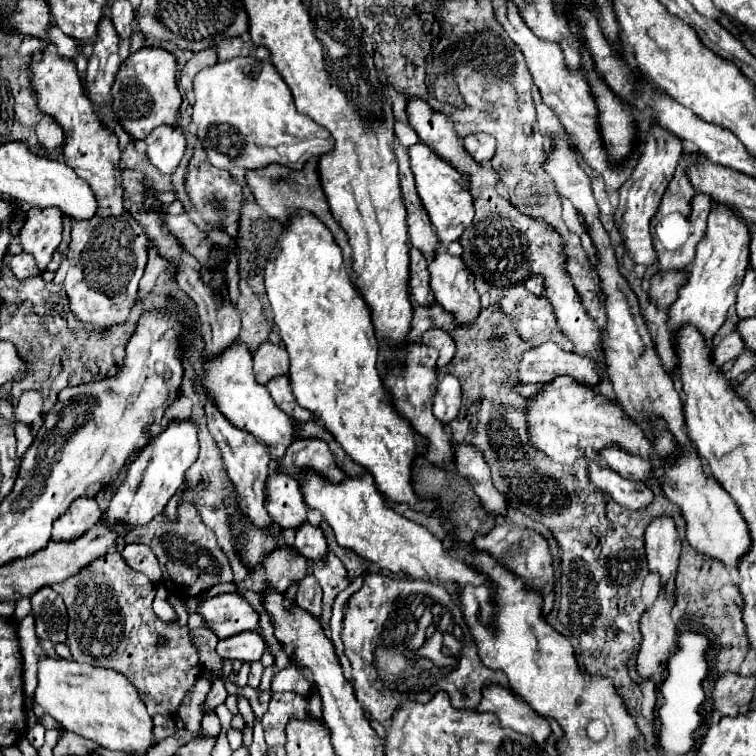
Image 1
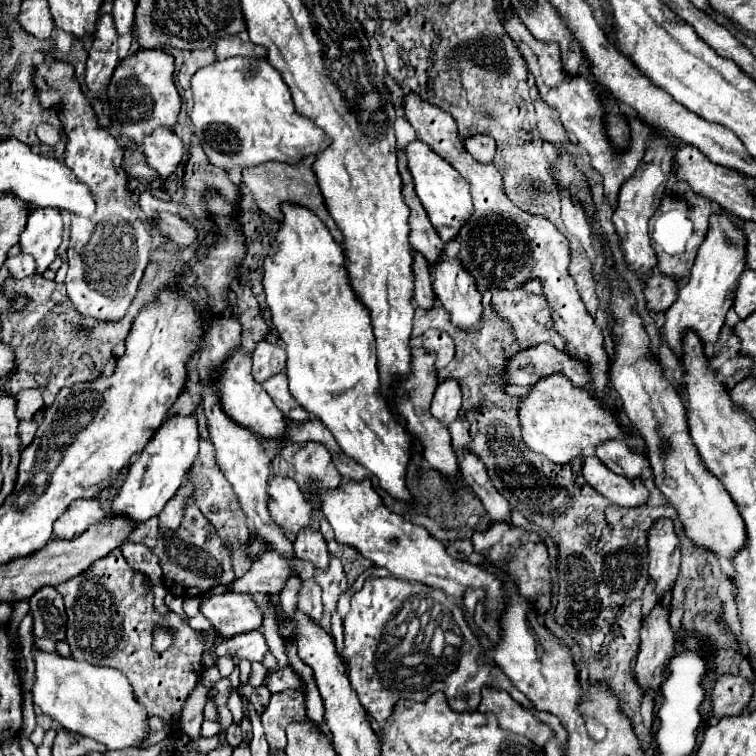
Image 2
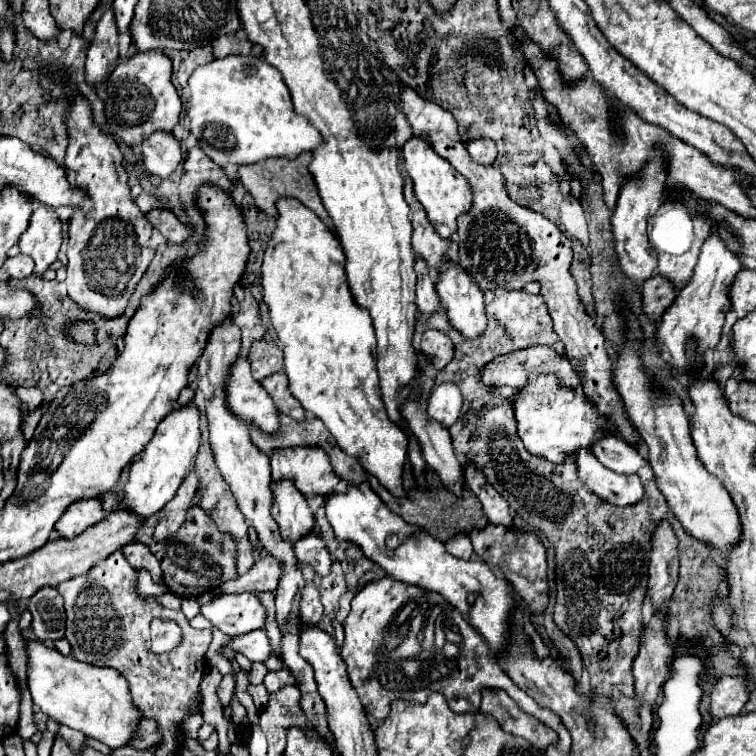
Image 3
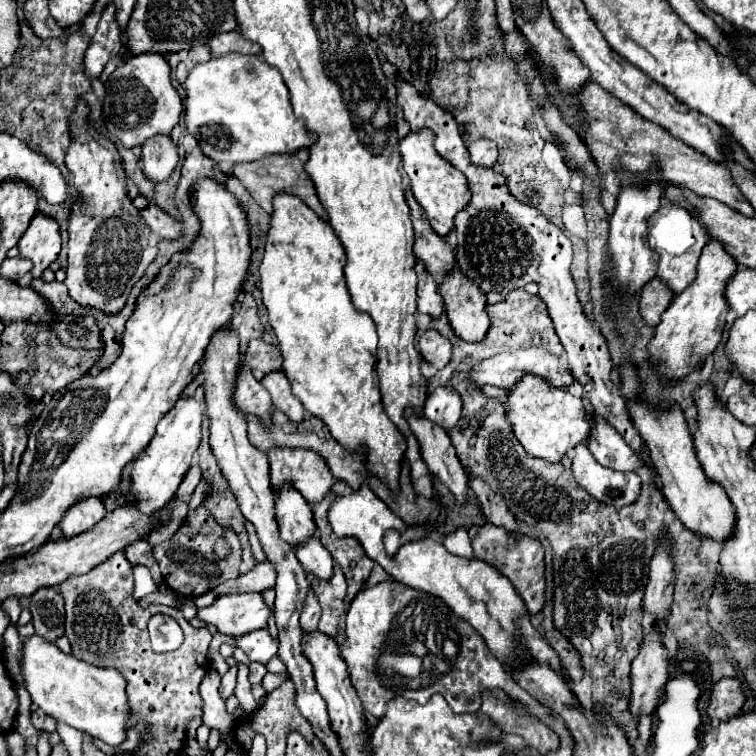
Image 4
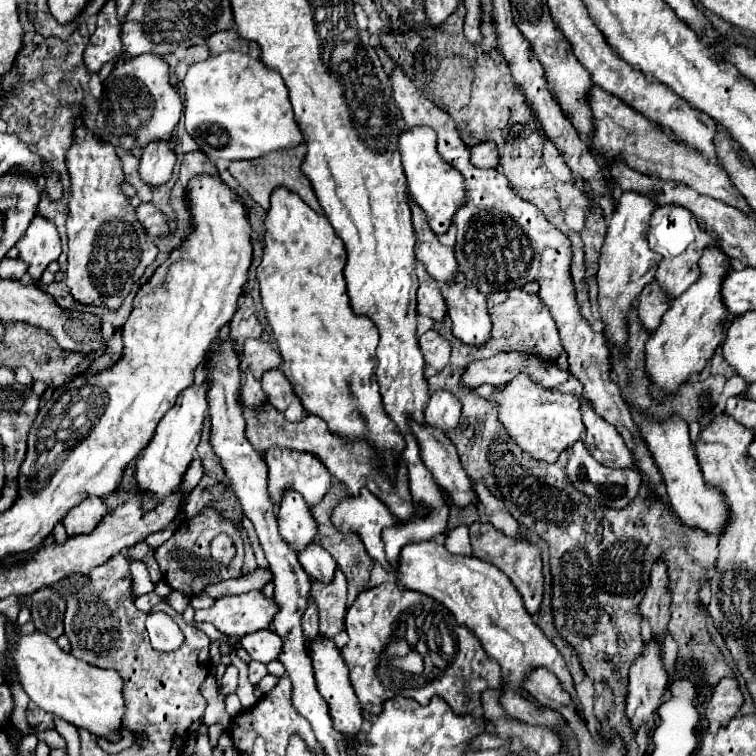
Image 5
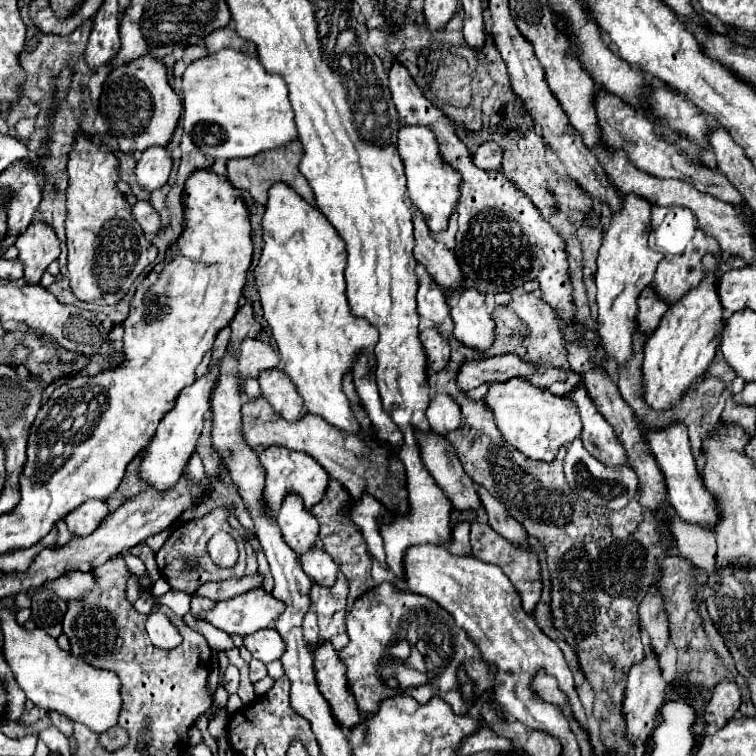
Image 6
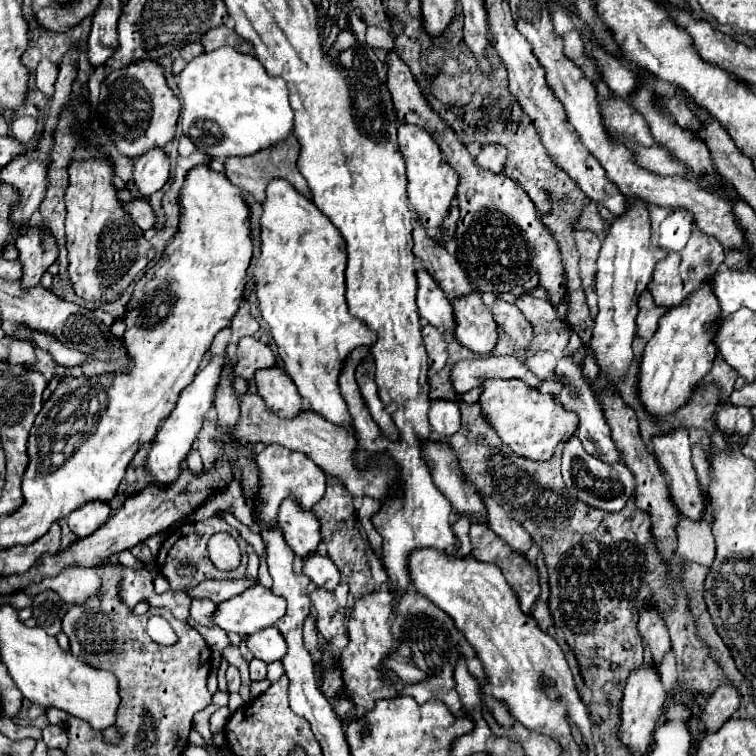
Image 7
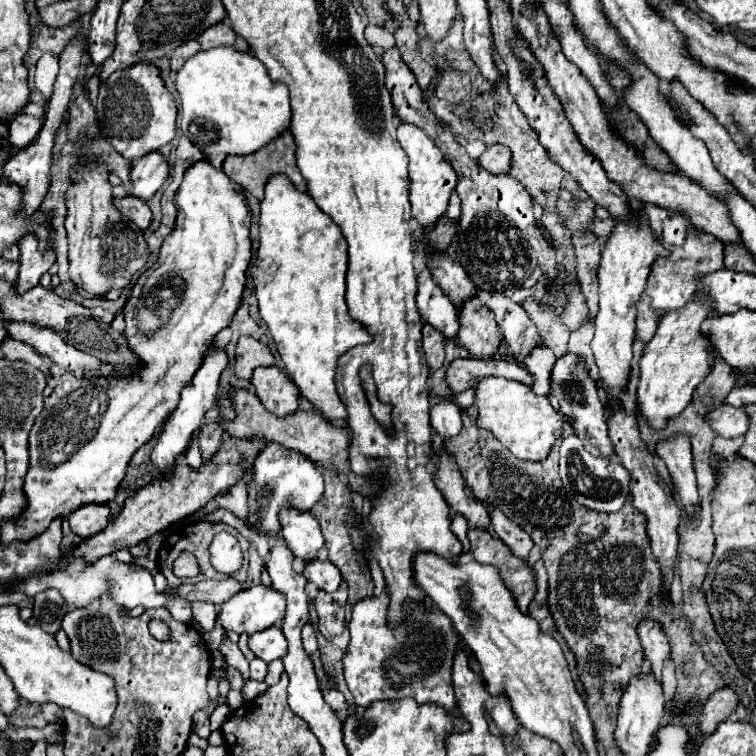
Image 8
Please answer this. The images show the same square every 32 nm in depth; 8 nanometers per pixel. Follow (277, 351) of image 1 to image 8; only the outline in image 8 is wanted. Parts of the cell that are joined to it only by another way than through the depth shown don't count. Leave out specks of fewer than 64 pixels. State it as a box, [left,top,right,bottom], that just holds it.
[232,336,272,378]

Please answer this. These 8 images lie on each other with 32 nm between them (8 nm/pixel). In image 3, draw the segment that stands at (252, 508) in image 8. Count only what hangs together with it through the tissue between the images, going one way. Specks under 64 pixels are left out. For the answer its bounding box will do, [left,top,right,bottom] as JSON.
[270,448,340,498]

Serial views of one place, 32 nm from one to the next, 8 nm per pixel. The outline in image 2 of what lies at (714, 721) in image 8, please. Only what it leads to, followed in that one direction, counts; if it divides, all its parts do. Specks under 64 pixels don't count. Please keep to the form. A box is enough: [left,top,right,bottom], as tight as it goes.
[712,674,752,718]

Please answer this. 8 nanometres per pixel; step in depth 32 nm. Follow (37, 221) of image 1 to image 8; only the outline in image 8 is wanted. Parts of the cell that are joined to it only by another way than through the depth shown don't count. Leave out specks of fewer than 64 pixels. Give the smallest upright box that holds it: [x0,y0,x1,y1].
[14,236,56,294]

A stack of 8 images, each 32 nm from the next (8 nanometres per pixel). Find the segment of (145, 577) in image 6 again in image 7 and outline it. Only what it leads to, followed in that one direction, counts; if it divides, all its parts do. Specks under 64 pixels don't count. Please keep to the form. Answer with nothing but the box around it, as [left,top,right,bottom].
[116,550,145,570]

